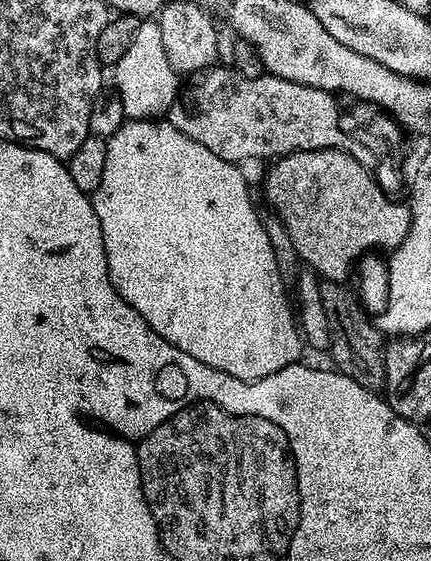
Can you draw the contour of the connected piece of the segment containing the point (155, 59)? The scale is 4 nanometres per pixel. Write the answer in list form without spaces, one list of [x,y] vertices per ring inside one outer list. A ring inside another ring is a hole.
[[[141,20],[138,35],[134,35],[134,43],[130,43],[126,55],[118,59],[114,73],[114,89],[122,101],[128,119],[156,119],[167,114],[169,108],[177,104],[176,92],[180,89],[181,78],[170,67],[170,59],[166,59],[166,47],[162,47],[159,20]]]

